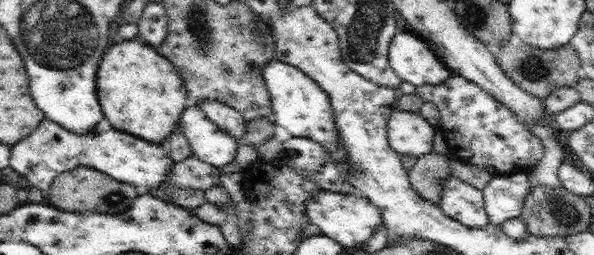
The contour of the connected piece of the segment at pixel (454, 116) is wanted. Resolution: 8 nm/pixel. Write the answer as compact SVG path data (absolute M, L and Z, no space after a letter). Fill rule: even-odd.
M454 75L446 83L436 86L414 86L402 81L398 91L405 95L420 94L424 102L436 105L448 133L460 135L464 125L464 137L460 135L464 151L462 155L455 155L459 161L477 165L480 169L486 169L490 175L498 176L530 170L543 158L545 150L542 149L540 139L524 127L516 114L512 114L494 96L468 79Z

